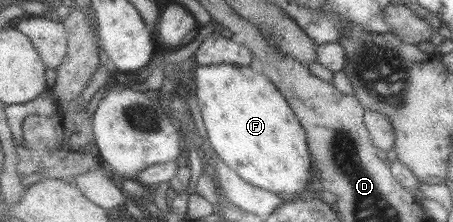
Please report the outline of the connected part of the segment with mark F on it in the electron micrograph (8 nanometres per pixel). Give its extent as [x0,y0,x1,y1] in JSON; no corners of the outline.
[192,63,314,198]

